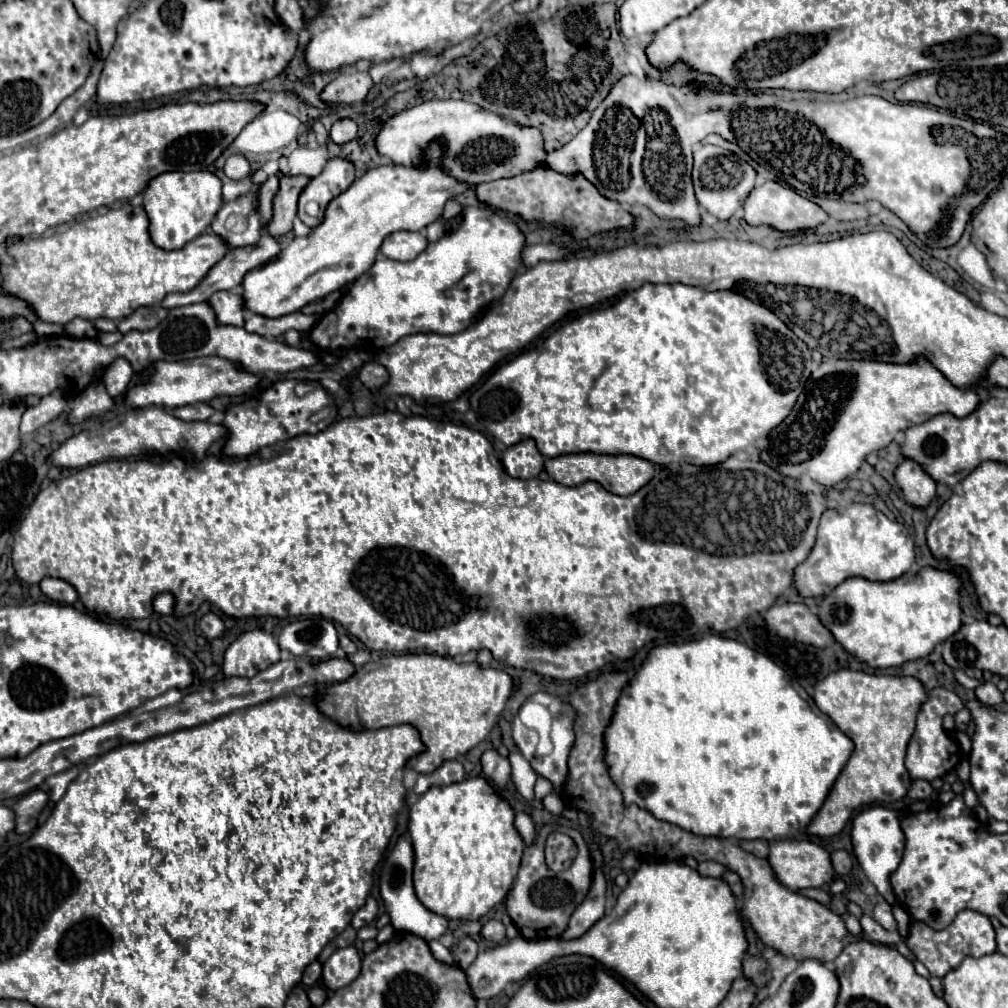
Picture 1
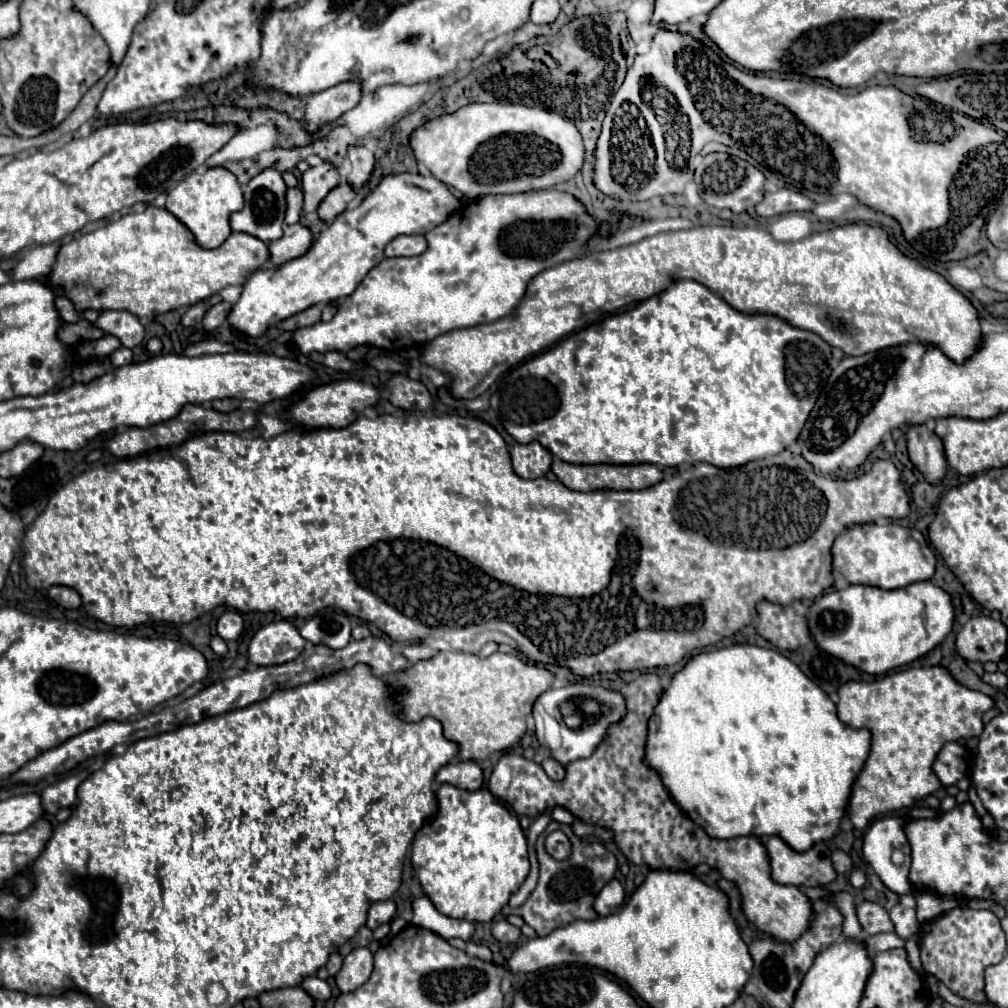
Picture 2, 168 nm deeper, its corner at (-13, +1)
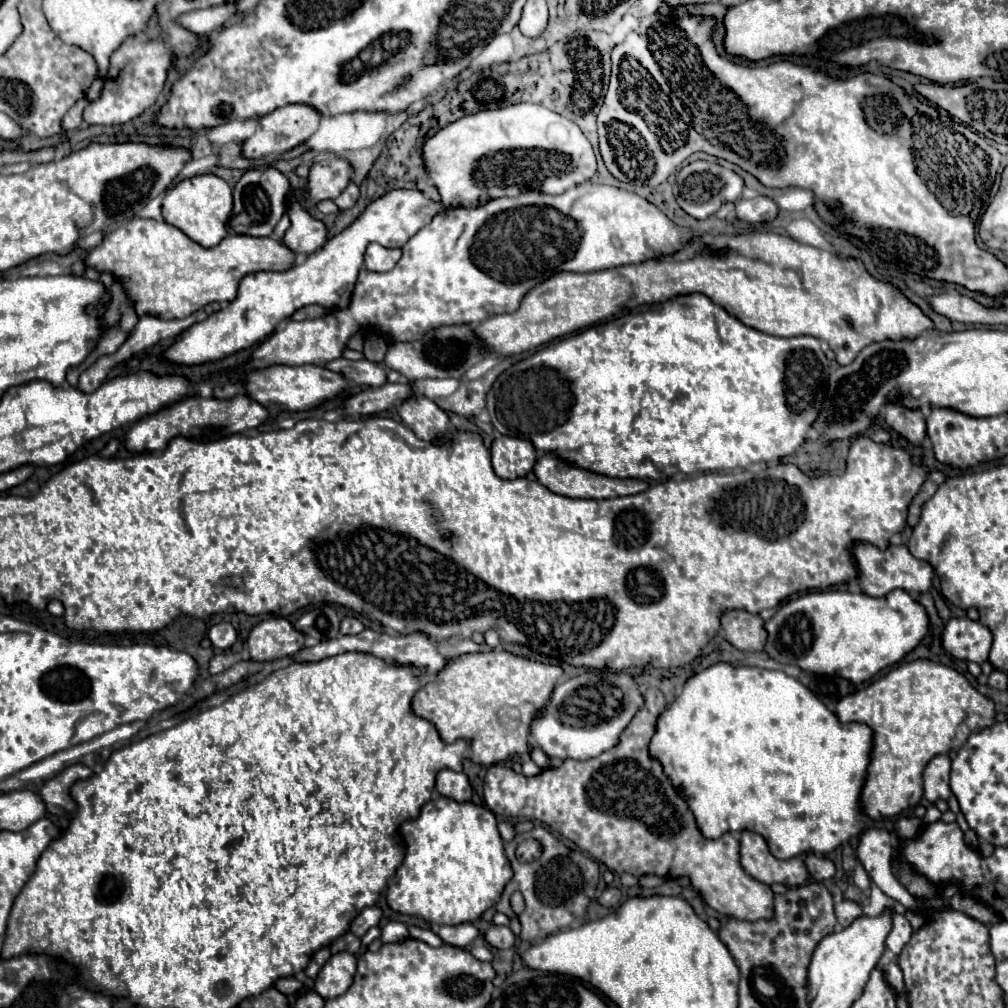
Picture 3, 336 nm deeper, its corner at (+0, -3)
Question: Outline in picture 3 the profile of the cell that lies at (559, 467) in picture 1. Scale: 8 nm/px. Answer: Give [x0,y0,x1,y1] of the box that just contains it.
[534,454,648,498]

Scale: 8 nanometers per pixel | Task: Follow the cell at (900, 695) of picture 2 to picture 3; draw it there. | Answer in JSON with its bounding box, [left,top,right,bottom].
[836,660,994,818]

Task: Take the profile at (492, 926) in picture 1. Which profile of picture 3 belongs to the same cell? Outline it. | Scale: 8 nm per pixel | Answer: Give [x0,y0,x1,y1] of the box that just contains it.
[484,926,516,948]

